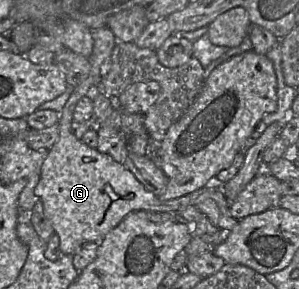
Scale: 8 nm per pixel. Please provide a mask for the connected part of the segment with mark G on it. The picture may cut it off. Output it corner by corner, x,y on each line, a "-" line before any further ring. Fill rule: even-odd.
107,27
91,30
94,41
92,54
88,57
91,70
88,77
76,86
67,100
59,119
59,137
55,144
48,151
48,156
43,162
40,172
40,179
35,188
36,196
42,201
45,213
53,225
53,229
60,239
60,250
63,254
74,255
79,252
82,245
86,242
99,243
103,237
114,229
127,215
135,211
151,212
178,212
187,206
196,205
196,200
206,190
206,187
196,190
185,196
162,201
151,191
147,190
128,170
124,164
116,162
110,155
99,152
97,149
90,148
78,139
72,131
74,108
78,101
88,93
100,90
100,83
106,67
109,64
113,49
117,43
114,33
-
105,185
110,185
114,194
119,197
112,200
105,190

